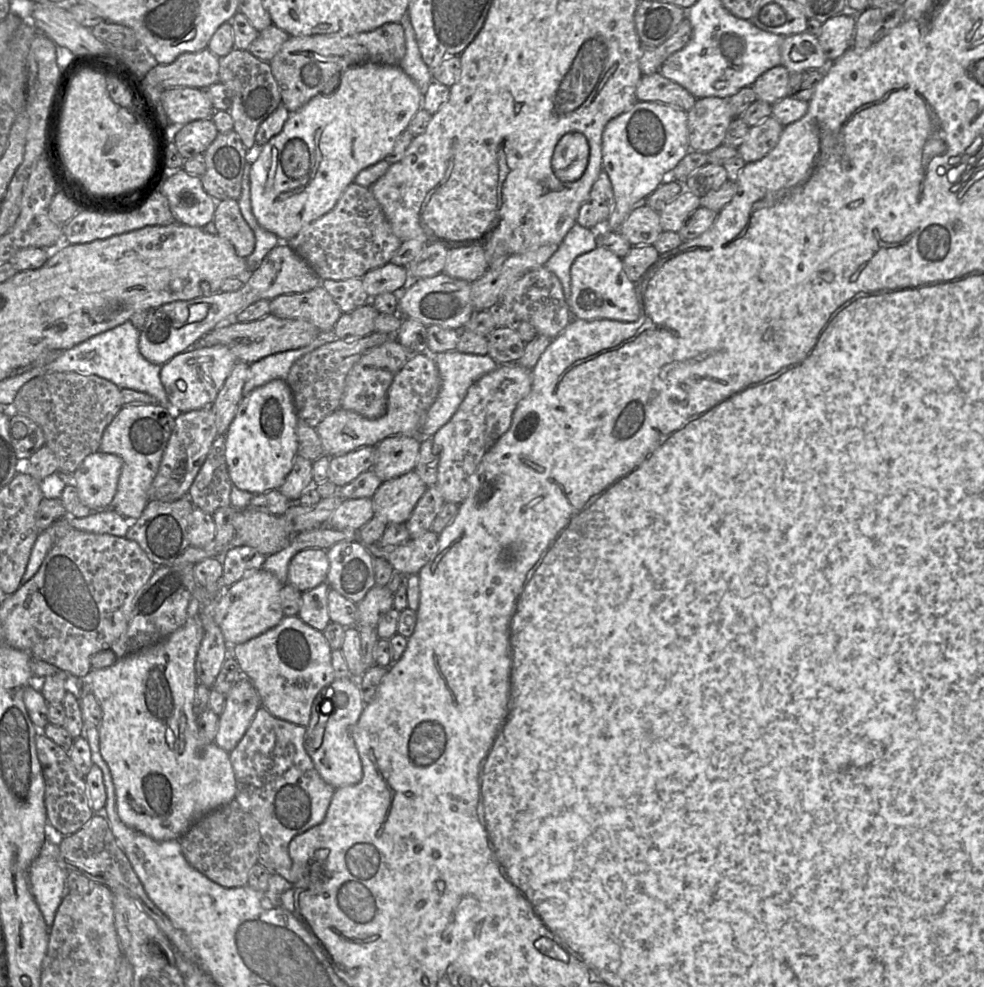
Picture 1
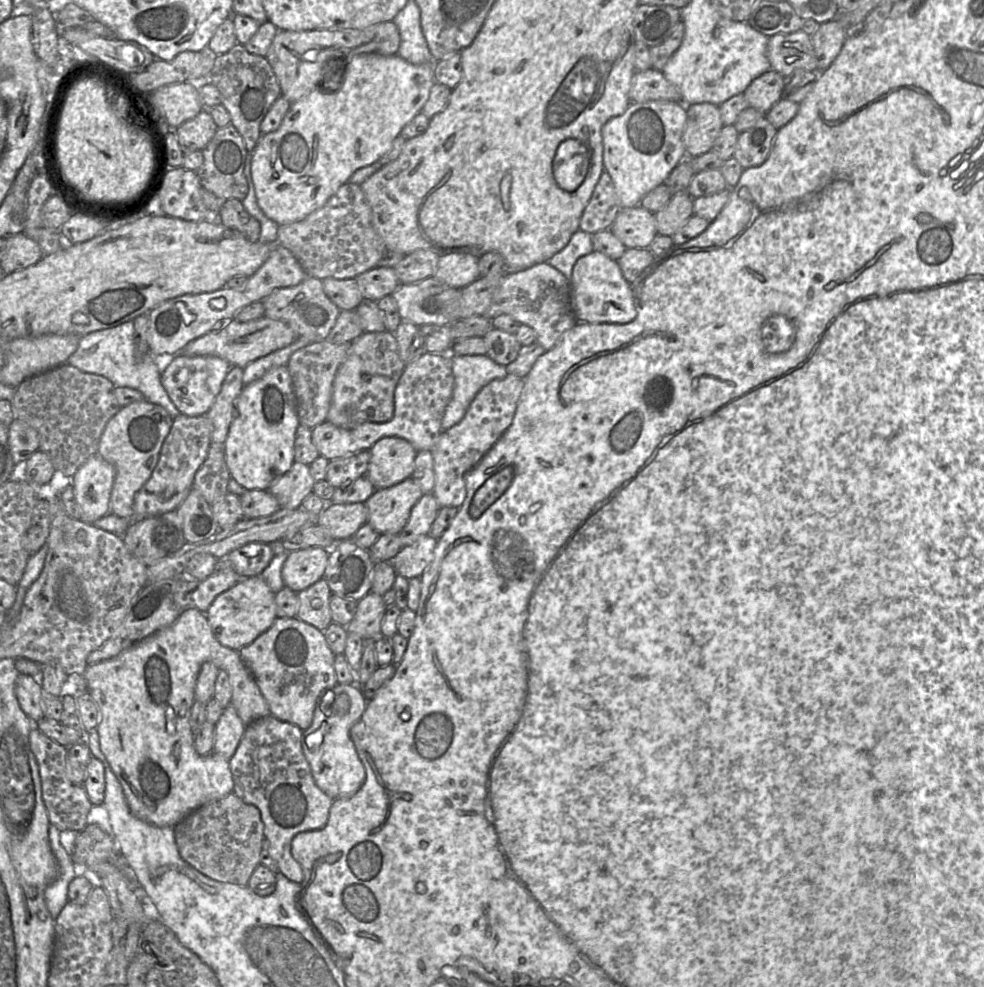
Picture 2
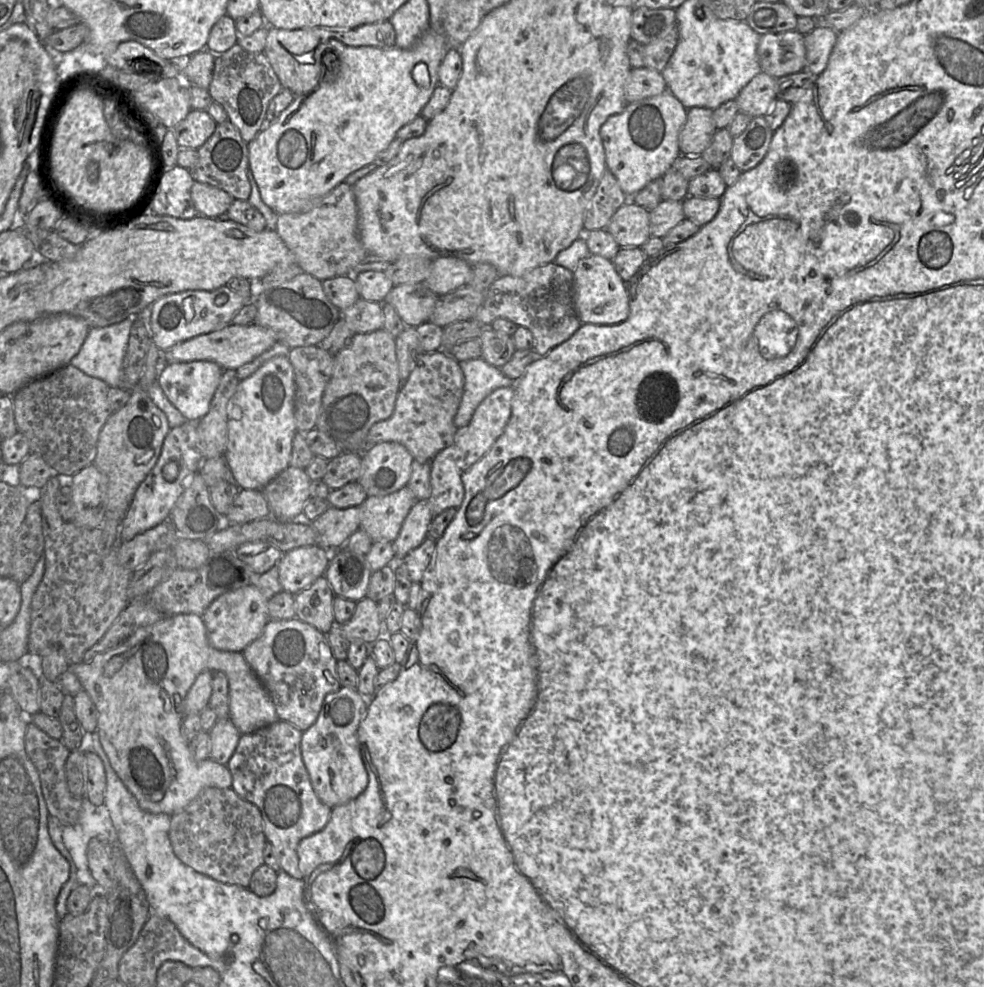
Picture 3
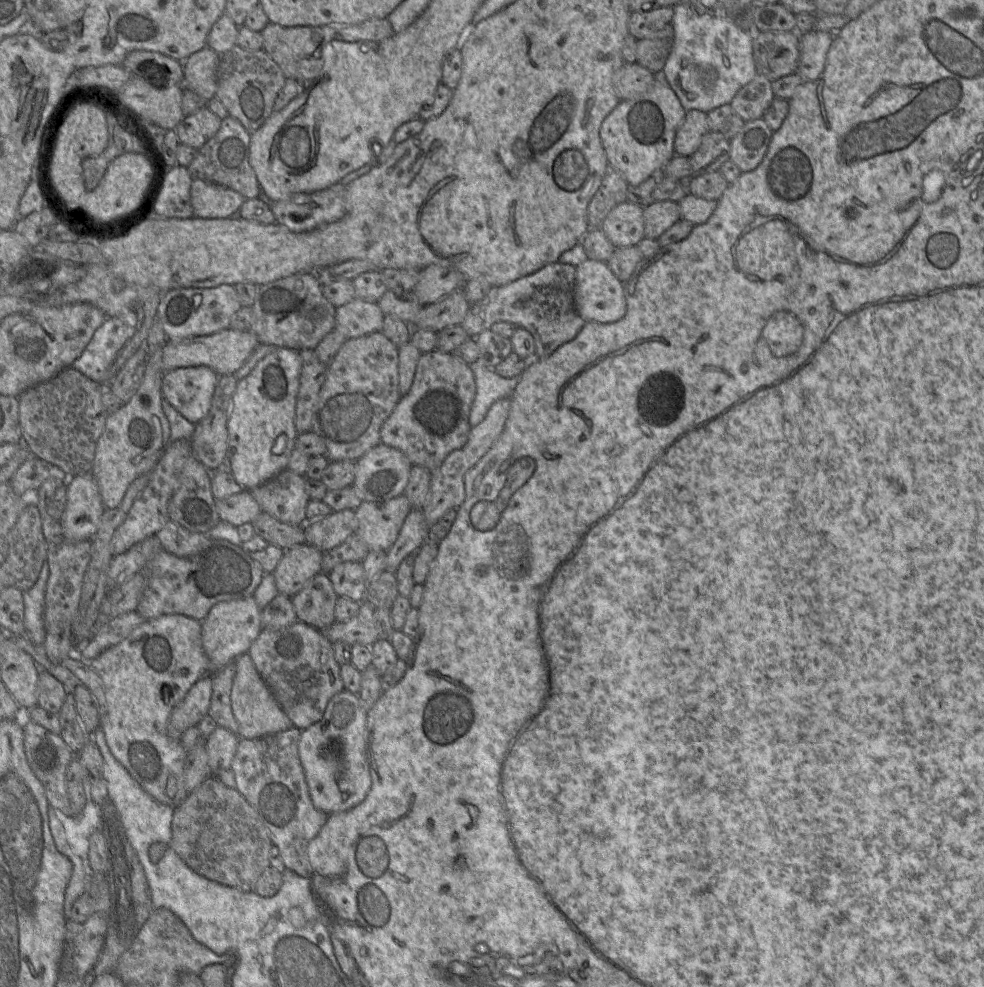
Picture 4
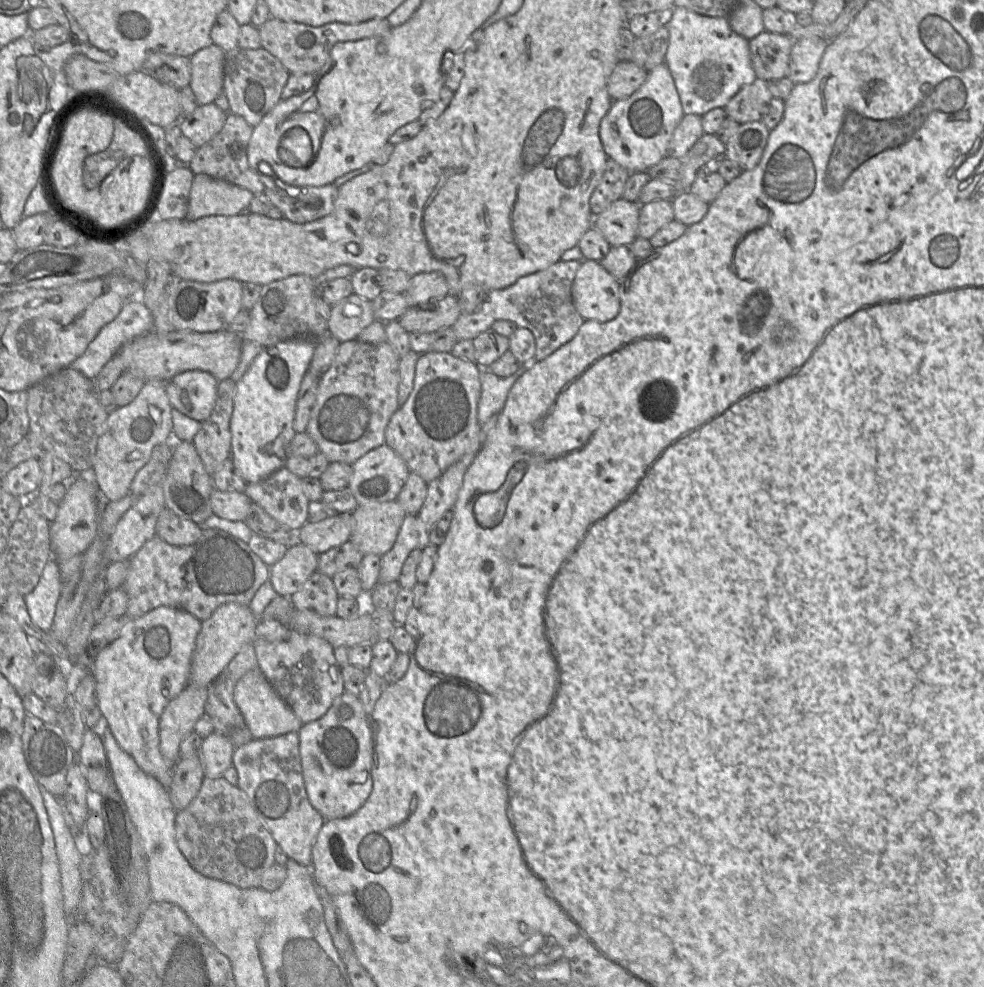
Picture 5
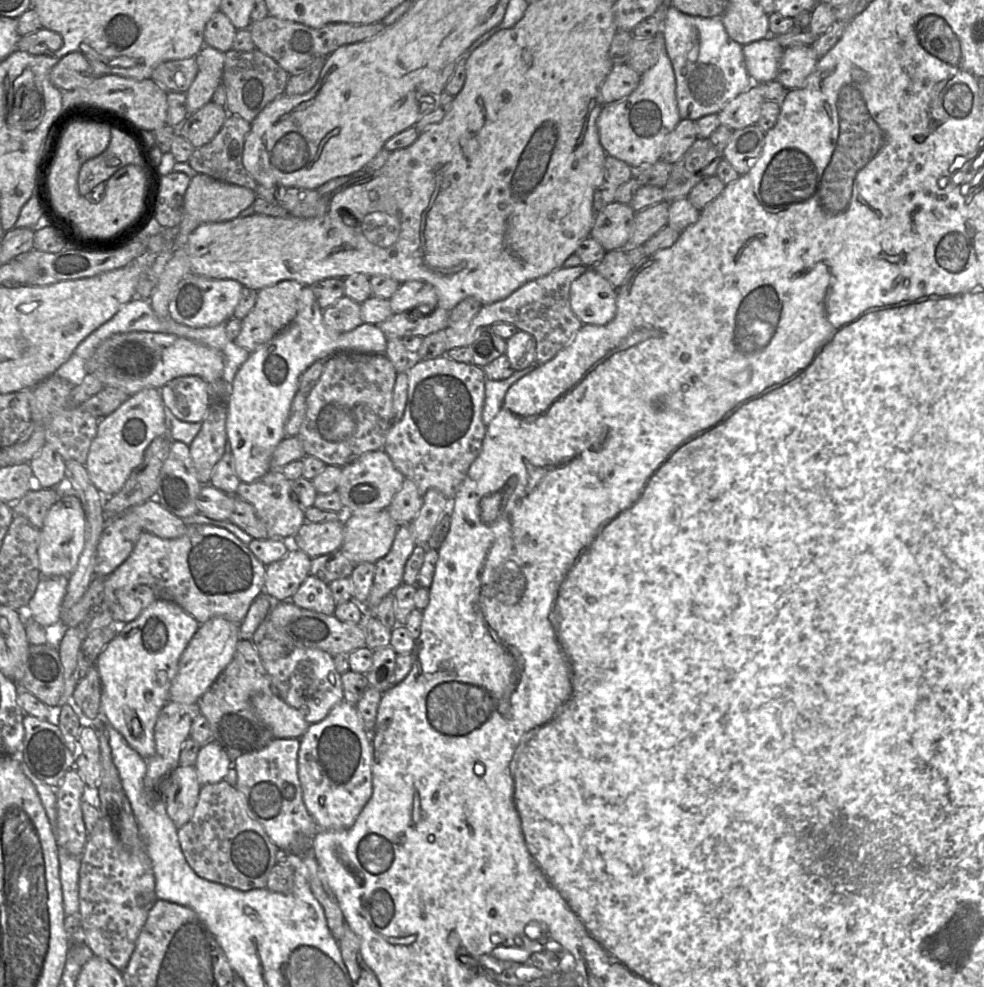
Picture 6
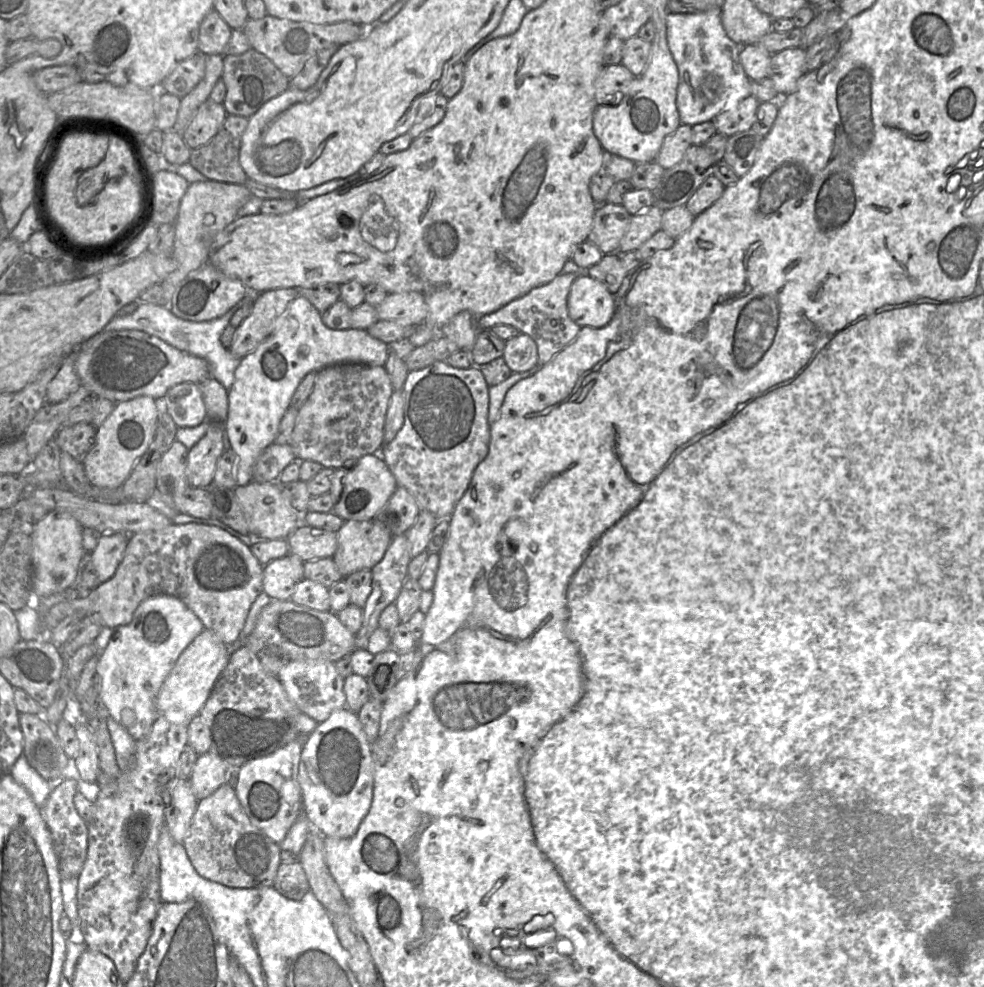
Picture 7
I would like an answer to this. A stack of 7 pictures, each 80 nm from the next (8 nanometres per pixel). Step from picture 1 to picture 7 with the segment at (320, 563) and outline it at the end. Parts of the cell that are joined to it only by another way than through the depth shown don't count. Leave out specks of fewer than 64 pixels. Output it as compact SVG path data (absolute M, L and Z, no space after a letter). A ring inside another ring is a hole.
M289 553L264 565L263 592L271 600L289 600L297 584L304 579L304 563L297 555Z

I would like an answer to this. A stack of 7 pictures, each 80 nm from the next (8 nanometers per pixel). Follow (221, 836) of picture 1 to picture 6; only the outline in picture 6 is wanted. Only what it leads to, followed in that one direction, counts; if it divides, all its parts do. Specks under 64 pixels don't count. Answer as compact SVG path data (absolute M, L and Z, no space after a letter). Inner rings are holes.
M225 779L203 785L191 819L177 830L183 854L196 874L242 891L266 888L278 847L251 816L245 796Z

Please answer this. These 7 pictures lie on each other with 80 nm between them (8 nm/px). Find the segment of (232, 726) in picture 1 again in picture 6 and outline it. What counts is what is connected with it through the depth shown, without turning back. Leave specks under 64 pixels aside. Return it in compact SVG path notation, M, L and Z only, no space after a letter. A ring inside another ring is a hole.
M213 740L200 748L195 764L202 786L223 780L231 766L231 759L222 747Z

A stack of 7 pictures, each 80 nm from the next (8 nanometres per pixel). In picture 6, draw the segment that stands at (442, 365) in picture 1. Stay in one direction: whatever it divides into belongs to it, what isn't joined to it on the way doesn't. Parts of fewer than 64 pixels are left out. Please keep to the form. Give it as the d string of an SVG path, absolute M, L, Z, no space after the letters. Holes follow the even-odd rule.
M537 363L523 369L522 371L515 371L510 377L504 380L489 380L485 382L485 399L482 410L482 420L487 427L497 416L502 408L503 401L508 389L519 379L535 370Z

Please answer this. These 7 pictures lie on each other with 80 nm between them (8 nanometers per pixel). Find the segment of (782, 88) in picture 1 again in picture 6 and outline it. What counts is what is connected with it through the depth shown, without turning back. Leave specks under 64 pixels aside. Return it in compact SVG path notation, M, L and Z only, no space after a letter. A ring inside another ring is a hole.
M752 84L717 113L719 121L731 130L754 125L765 101L758 84Z

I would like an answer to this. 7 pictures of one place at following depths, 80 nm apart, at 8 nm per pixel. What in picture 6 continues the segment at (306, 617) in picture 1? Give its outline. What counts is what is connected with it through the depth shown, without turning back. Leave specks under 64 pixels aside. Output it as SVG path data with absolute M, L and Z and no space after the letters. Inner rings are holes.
M313 575L307 576L292 596L291 602L300 608L325 615L334 614L336 608L329 585Z

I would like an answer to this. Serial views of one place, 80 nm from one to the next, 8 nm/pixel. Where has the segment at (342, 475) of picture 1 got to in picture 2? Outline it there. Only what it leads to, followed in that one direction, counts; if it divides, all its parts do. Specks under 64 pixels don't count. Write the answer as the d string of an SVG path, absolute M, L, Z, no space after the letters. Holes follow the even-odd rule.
M369 450L330 460L325 481L335 489L347 486L356 479L366 476L369 462Z

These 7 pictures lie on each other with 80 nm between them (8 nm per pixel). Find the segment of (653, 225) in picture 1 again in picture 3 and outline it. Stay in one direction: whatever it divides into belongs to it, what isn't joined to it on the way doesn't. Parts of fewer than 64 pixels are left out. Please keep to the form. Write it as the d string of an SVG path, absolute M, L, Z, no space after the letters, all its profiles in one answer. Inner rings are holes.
M628 199L613 214L605 229L621 248L641 247L651 236L649 212Z

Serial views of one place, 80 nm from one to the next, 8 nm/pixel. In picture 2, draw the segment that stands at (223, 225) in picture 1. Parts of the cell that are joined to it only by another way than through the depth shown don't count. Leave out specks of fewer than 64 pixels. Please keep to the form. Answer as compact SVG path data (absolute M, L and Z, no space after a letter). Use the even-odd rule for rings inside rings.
M227 199L219 210L219 222L224 226L242 233L250 242L256 242L260 236L261 226L251 216L238 199Z

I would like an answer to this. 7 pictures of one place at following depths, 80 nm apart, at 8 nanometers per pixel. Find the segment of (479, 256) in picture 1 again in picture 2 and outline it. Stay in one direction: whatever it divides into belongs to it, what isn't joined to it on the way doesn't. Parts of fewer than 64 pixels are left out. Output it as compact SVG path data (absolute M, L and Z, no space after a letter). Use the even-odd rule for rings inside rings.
M469 253L440 255L432 277L452 288L462 289L479 278L479 258Z

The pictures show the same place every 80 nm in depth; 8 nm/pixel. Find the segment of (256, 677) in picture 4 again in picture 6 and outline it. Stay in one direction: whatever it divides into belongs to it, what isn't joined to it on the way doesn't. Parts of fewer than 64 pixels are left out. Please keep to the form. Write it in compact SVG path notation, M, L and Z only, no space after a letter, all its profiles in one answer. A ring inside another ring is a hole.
M274 692L257 693L251 702L256 715L270 728L275 738L300 739L310 725L298 710Z

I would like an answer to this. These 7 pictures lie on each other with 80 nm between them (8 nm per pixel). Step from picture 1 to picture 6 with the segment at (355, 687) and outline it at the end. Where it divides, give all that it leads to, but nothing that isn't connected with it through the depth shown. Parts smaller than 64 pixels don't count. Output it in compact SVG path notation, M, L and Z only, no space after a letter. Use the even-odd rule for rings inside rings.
M345 700L335 705L320 722L309 725L299 739L298 775L304 804L318 825L318 830L346 830L351 828L372 795L373 746L371 734L365 729L356 705Z

